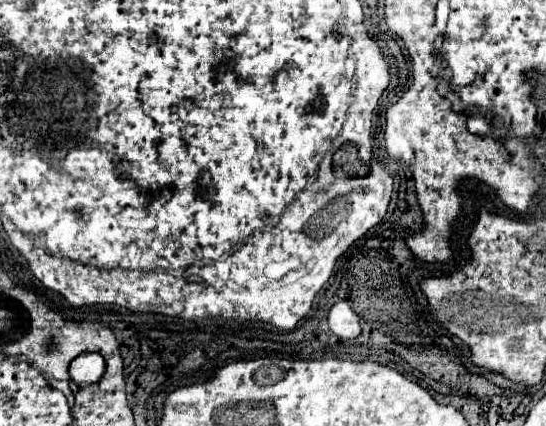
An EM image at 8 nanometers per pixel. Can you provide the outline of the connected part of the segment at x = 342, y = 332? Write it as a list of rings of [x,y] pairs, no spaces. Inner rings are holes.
[[[339,301],[329,311],[329,329],[343,341],[357,339],[361,335],[361,323],[349,303]]]

